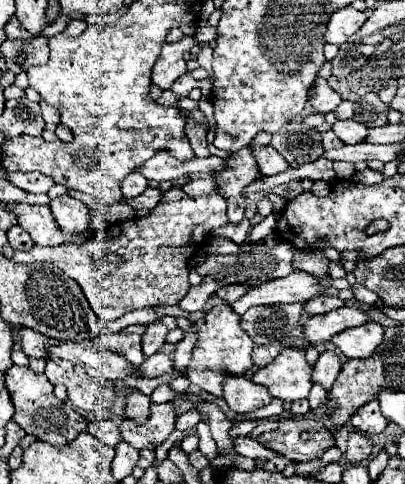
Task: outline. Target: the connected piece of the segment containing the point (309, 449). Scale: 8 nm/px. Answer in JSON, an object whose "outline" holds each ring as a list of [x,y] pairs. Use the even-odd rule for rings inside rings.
{"outline":[[[314,418],[280,420],[280,428],[264,432],[256,438],[268,450],[282,454],[294,462],[314,460],[322,452],[334,446],[334,436]]]}

